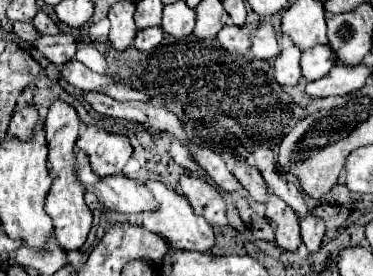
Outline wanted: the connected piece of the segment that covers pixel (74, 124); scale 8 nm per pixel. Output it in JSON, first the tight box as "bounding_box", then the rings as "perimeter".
{"bounding_box":[44,101,92,251],"perimeter":[[[54,101],[44,119],[44,133],[46,133],[46,143],[48,143],[48,173],[54,181],[50,187],[50,193],[46,197],[46,213],[52,215],[54,235],[58,239],[60,247],[66,251],[80,249],[92,227],[92,211],[84,203],[86,189],[80,183],[80,179],[76,177],[76,169],[74,169],[74,163],[76,163],[74,145],[80,137],[80,121],[78,121],[76,111],[64,101]]]}

